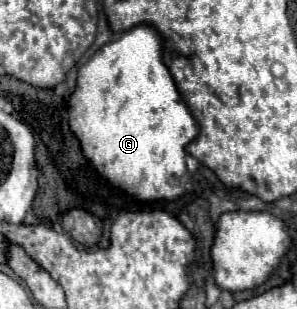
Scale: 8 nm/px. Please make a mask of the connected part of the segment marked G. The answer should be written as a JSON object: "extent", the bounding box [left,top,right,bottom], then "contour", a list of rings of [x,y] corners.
{"extent":[69,25,197,203],"contour":[[[137,25],[119,39],[103,45],[81,69],[73,95],[69,99],[69,127],[81,143],[81,151],[91,167],[140,203],[155,203],[179,197],[187,183],[185,145],[197,137],[197,123],[181,101],[175,81],[161,61],[161,39],[149,25]]]}

